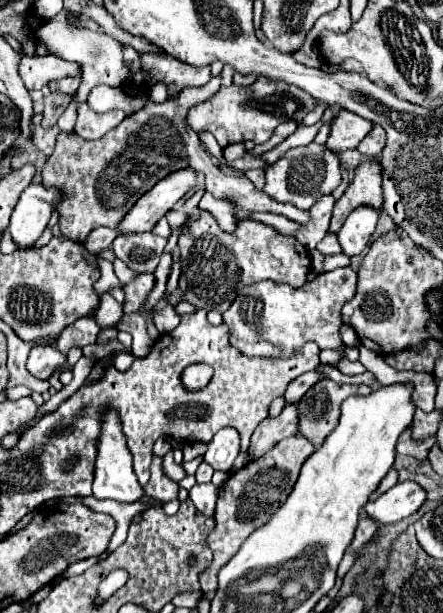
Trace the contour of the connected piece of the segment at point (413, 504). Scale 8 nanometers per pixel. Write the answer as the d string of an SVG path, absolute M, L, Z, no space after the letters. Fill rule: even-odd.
M403 481L385 491L377 501L369 501L363 507L363 513L369 519L375 519L377 525L389 525L411 517L423 503L425 491L413 481Z

